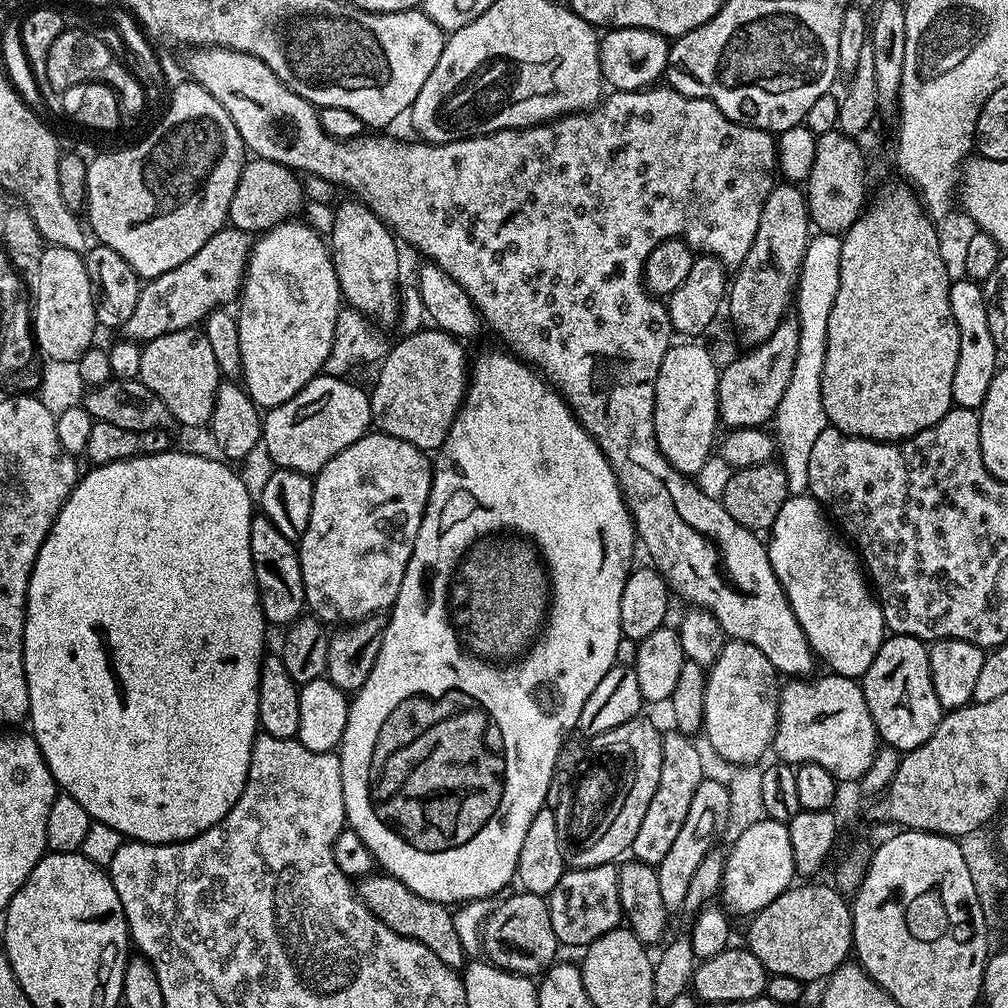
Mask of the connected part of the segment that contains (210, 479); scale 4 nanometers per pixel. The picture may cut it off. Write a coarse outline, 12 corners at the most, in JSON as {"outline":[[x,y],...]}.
{"outline":[[77,479],[28,583],[31,735],[93,821],[210,830],[260,728],[254,500]]}

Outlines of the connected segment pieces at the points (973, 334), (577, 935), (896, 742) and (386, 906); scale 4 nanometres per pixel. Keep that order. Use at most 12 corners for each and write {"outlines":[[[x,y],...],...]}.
{"outlines":[[[953,279],[952,403],[979,409],[998,367],[984,289]],[[615,863],[568,868],[546,899],[561,945],[621,927]],[[889,635],[862,677],[877,737],[922,746],[942,709],[925,641]],[[387,874],[359,898],[394,934],[434,950],[448,968],[466,953],[452,912]]]}

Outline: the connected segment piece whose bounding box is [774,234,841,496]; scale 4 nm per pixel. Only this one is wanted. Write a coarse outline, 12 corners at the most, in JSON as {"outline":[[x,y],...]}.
{"outline":[[809,239],[794,293],[798,358],[774,417],[789,496],[808,492],[840,241]]}

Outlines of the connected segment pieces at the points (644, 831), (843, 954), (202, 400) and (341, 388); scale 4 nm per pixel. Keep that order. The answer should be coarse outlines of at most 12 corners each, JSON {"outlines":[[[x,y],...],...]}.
{"outlines":[[[663,733],[662,778],[631,855],[666,858],[705,780],[693,737]],[[800,882],[748,922],[771,975],[823,981],[853,951],[849,901]],[[199,327],[147,341],[138,379],[207,425],[222,375]],[[321,374],[262,416],[276,468],[315,474],[373,427],[351,379]]]}

